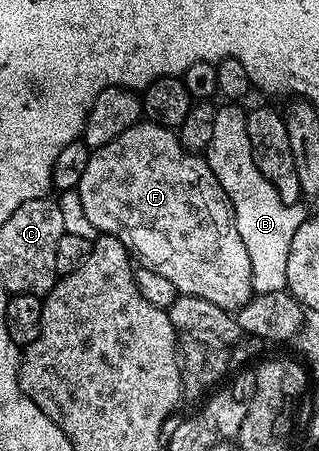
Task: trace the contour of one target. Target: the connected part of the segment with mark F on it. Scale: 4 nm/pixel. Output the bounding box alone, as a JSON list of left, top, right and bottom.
[76,120,254,312]

